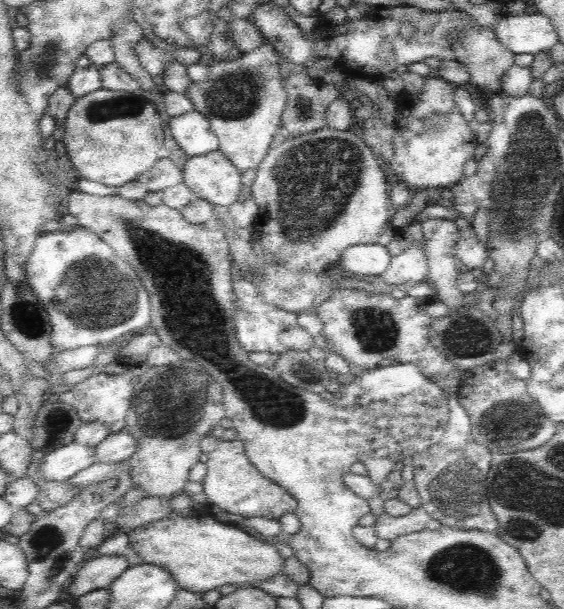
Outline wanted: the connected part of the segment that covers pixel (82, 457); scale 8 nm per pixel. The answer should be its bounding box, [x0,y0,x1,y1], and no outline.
[39,442,95,482]

